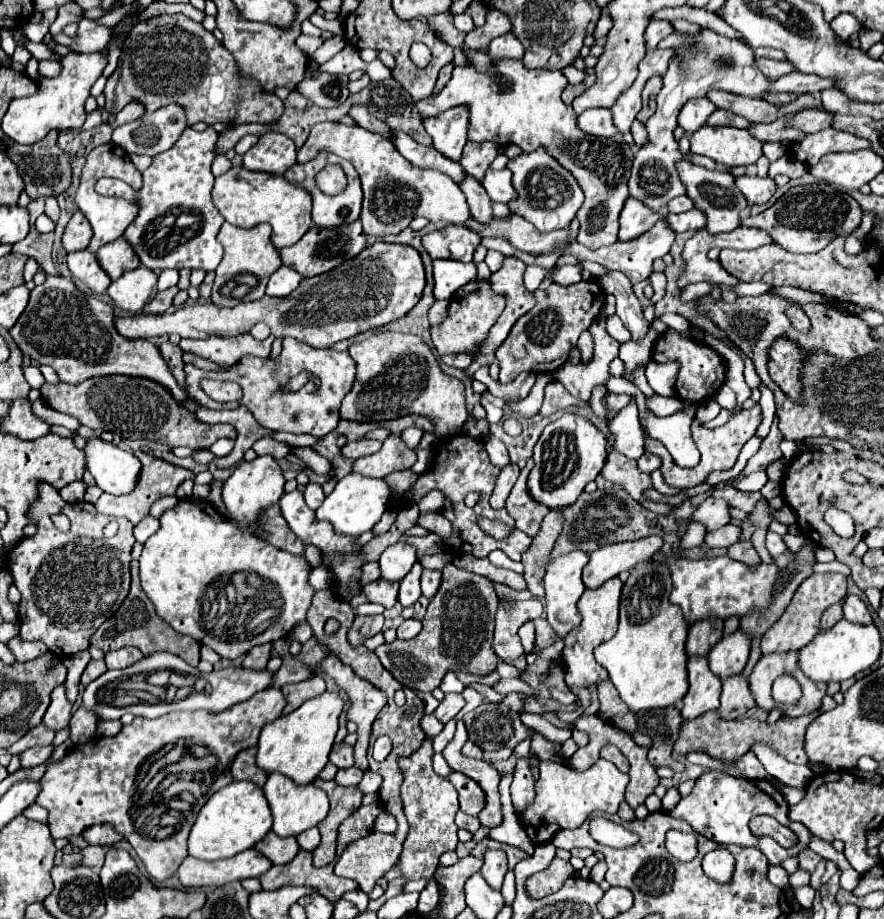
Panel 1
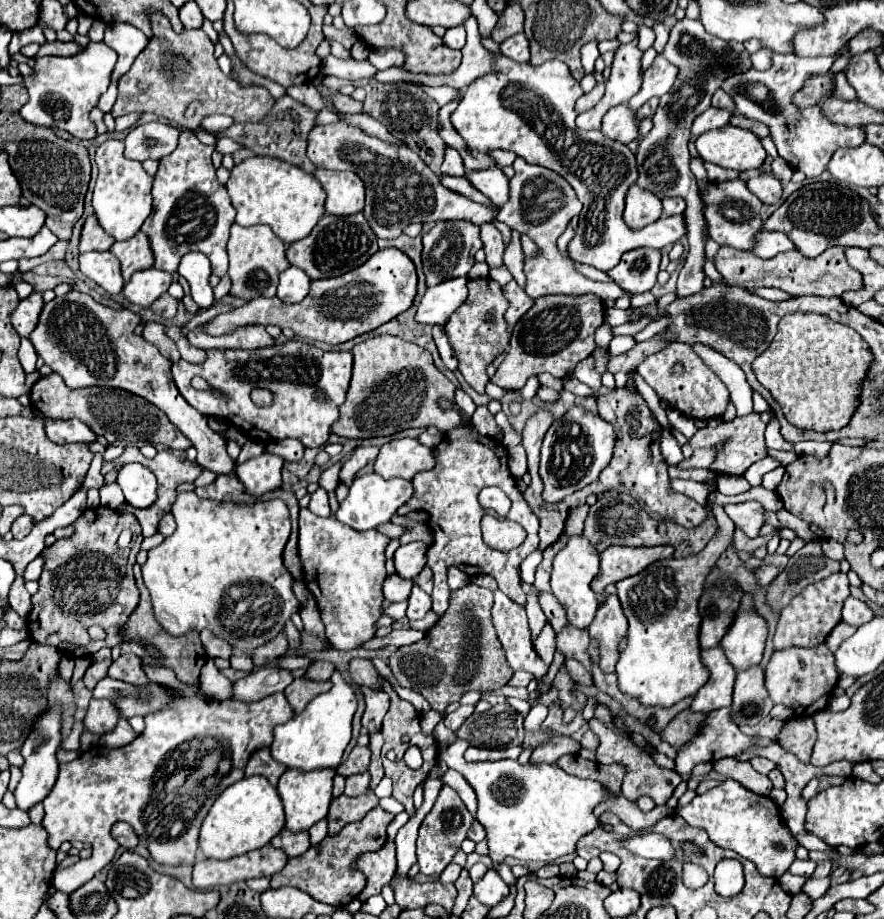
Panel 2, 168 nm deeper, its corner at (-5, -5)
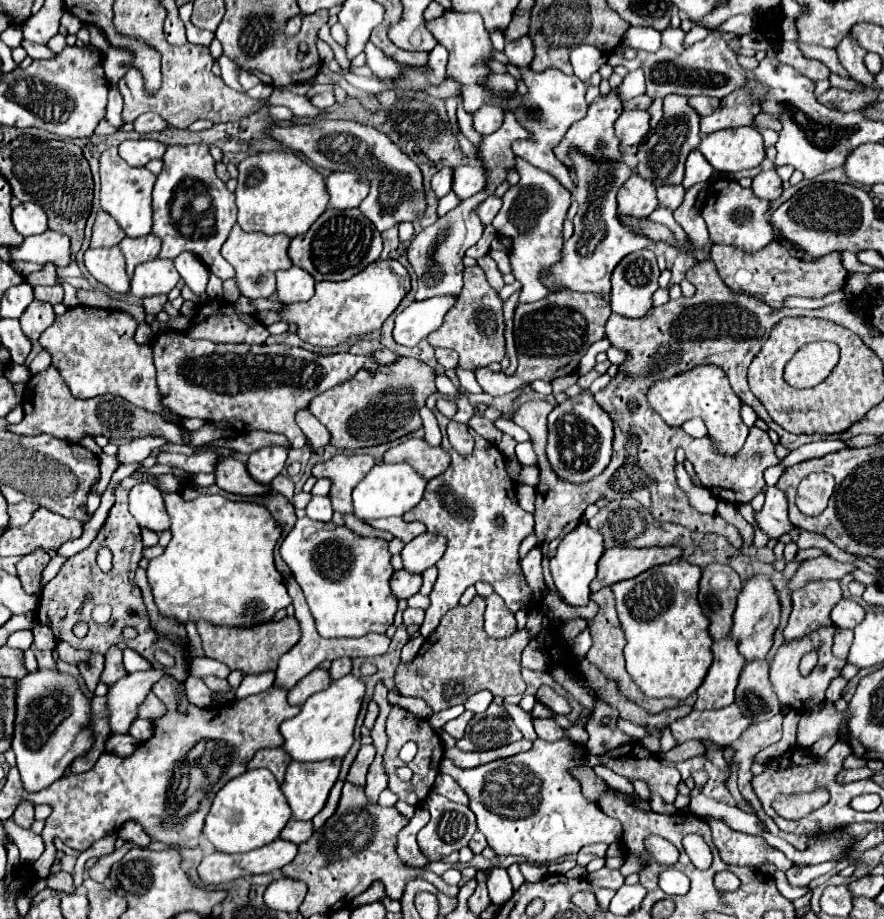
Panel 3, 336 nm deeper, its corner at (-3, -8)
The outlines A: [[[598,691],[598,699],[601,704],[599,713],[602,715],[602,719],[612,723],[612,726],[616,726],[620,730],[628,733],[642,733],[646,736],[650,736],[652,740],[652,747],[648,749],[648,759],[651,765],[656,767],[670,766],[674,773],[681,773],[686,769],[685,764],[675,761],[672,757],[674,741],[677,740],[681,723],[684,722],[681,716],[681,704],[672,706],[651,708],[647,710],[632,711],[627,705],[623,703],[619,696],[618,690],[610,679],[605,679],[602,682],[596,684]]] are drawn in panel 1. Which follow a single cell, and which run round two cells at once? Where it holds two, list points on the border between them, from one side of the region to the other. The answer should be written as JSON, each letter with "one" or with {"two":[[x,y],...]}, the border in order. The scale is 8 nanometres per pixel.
{"A":"one"}

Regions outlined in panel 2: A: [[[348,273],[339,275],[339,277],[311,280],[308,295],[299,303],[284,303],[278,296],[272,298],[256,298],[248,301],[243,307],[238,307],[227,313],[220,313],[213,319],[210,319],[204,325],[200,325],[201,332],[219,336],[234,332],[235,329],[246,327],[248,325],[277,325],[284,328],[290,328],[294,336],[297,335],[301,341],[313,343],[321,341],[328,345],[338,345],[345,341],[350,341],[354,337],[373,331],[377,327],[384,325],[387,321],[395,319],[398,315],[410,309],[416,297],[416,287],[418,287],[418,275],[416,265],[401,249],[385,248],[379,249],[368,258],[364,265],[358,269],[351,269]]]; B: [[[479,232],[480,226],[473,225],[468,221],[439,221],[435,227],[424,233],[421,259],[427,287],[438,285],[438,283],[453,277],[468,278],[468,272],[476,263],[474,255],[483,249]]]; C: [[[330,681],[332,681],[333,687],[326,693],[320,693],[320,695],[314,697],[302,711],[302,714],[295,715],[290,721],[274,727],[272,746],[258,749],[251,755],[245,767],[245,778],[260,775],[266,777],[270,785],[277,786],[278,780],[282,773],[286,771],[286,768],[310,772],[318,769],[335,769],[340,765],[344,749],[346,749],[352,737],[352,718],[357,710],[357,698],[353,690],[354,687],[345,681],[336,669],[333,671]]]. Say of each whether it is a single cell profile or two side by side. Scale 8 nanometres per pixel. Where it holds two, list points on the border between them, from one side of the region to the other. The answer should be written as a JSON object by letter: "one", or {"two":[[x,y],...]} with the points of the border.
{"A":"one","B":"one","C":{"two":[[269,748],[270,755],[287,767]]}}

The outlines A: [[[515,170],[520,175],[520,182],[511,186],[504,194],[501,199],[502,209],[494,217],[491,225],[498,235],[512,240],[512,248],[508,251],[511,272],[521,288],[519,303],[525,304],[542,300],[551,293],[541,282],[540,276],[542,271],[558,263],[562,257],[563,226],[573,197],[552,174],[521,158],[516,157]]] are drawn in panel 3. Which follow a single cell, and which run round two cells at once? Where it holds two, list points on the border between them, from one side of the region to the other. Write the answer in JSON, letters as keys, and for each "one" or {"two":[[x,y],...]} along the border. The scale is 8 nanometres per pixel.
{"A":"one"}

